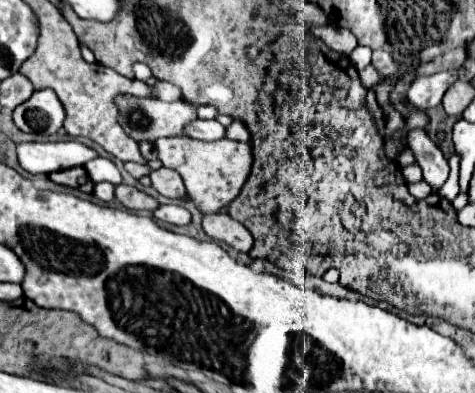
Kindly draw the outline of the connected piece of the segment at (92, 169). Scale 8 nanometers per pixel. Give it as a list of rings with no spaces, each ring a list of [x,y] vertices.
[[[96,157],[92,161],[88,161],[88,165],[84,165],[88,177],[92,179],[92,183],[100,183],[100,181],[108,181],[112,185],[120,185],[122,177],[120,171],[116,169],[116,165],[110,159],[104,157]]]

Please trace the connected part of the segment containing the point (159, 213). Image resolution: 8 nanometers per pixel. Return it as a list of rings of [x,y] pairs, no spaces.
[[[162,205],[154,211],[154,219],[172,223],[172,225],[188,225],[190,223],[190,211],[182,205]]]

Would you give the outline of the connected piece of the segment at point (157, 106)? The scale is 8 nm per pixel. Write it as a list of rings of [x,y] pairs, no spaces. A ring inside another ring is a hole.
[[[120,95],[120,97],[116,97],[116,107],[118,107],[120,127],[128,133],[128,137],[132,137],[138,143],[142,143],[142,141],[152,143],[158,137],[184,135],[184,125],[188,125],[190,121],[196,119],[194,105],[184,99],[166,103],[166,101],[158,101],[158,99],[150,99],[150,97],[142,99],[142,97],[134,97],[134,95]]]

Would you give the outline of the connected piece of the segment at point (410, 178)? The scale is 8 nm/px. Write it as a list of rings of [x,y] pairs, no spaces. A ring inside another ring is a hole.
[[[416,163],[414,165],[408,165],[408,167],[402,167],[402,175],[404,175],[406,183],[422,181],[422,171],[420,171],[420,167]]]

